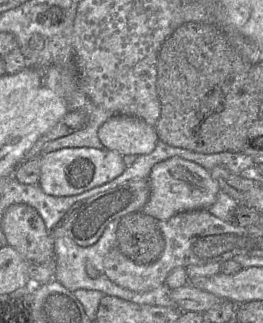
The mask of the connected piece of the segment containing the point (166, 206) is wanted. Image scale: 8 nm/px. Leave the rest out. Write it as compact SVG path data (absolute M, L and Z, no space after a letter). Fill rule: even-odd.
M177 156L155 164L148 180L150 197L142 212L157 220L167 220L181 212L207 209L215 203L221 190L209 170L195 162Z

